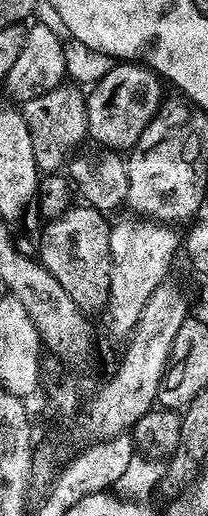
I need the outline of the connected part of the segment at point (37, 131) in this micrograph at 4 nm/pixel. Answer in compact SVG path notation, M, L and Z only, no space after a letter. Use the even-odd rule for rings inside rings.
M58 85L40 97L23 103L22 113L29 126L30 139L33 140L34 160L37 161L40 172L59 171L77 149L75 146L80 141L85 141L88 132L88 103L85 91L79 85L69 85Z

